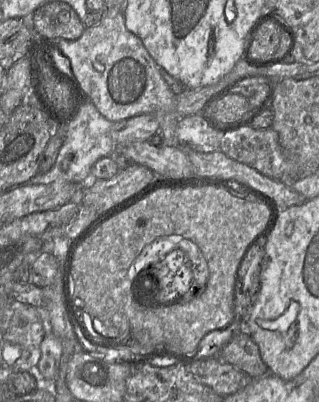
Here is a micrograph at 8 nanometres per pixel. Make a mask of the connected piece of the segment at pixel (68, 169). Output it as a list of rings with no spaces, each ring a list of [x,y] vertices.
[[[88,98],[77,108],[74,117],[62,125],[63,144],[55,164],[47,173],[37,173],[25,184],[46,185],[56,181],[81,184],[87,180],[92,166],[101,158],[116,154],[116,144],[111,137],[115,122],[103,117]]]

